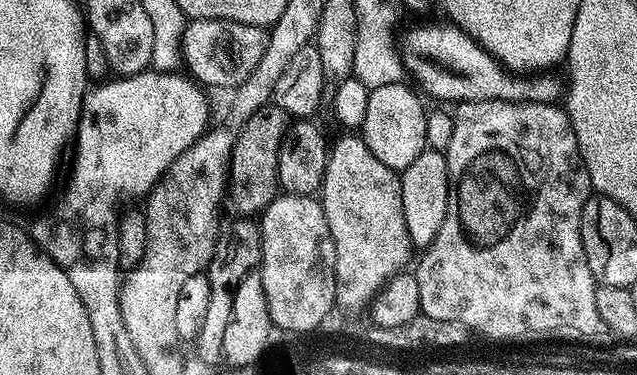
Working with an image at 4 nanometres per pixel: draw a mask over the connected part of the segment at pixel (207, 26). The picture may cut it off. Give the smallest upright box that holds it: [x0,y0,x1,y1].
[182,18,267,88]

